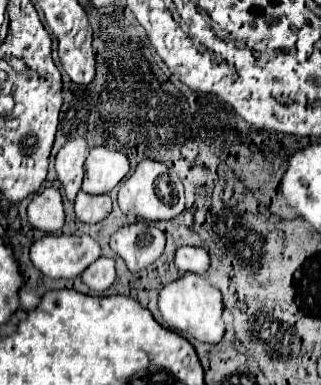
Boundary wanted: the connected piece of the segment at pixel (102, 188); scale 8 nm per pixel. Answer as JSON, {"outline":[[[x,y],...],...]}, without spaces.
{"outline":[[[106,146],[92,148],[84,164],[82,190],[90,194],[108,194],[128,174],[128,170],[126,154]]]}

